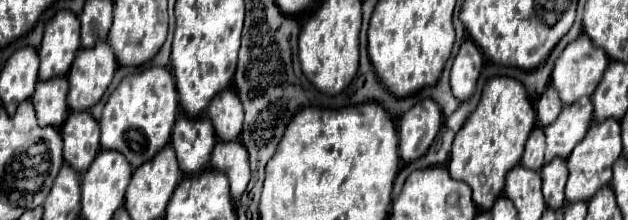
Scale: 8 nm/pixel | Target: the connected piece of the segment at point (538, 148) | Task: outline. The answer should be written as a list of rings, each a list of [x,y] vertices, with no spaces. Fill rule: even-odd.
[[[536,126],[526,142],[526,148],[524,148],[524,154],[522,154],[522,160],[520,164],[524,168],[532,168],[532,170],[540,170],[544,166],[544,130],[542,126]]]

